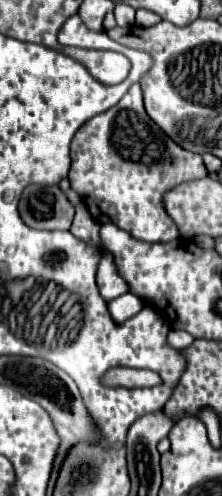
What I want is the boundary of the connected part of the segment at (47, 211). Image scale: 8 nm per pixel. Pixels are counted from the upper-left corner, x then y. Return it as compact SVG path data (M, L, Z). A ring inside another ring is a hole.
M27 185L21 193L19 215L25 225L33 229L61 229L71 227L75 209L59 185Z

